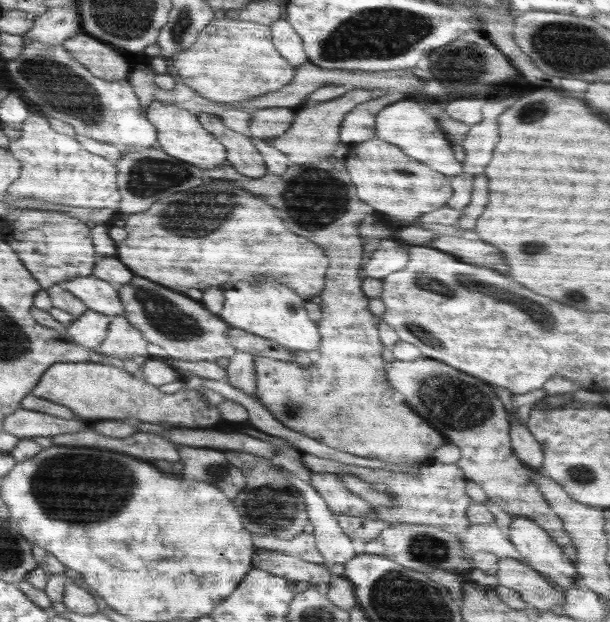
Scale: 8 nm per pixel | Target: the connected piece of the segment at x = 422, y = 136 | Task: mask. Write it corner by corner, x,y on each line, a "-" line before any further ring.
405,99
405,101
397,101
389,107
385,107
377,115
377,137
401,147
403,153
439,173
443,173
443,175
459,175
461,173
461,163
453,157
451,143
445,141
445,135
439,127
437,119
419,101

